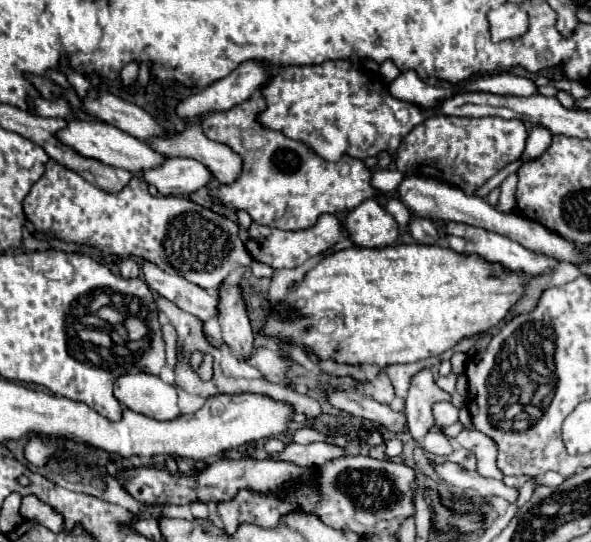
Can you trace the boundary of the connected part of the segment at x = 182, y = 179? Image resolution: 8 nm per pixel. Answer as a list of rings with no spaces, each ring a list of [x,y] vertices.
[[[166,157],[158,167],[140,173],[148,185],[154,185],[160,195],[190,195],[210,183],[212,173],[196,159]]]

